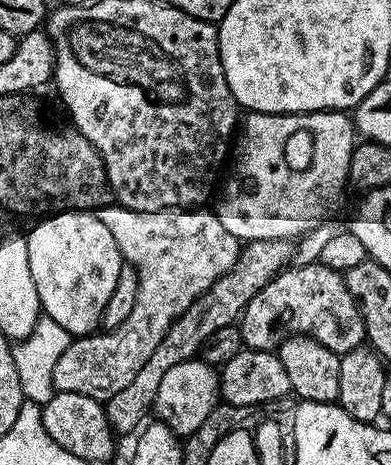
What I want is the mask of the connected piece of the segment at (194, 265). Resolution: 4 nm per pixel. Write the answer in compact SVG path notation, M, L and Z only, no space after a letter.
M120 205L97 208L95 214L99 221L103 221L103 225L107 225L111 237L115 237L115 245L121 250L122 260L137 271L139 293L135 293L135 305L123 325L113 331L102 330L97 334L78 336L71 341L55 365L53 383L56 392L81 393L92 399L106 401L126 388L135 373L147 365L147 357L155 353L159 341L163 341L173 322L187 313L193 302L203 297L203 293L207 293L207 289L211 289L211 285L215 285L215 281L219 281L219 277L223 277L223 273L235 265L242 244L234 235L227 233L227 229L223 229L223 221L219 221L216 213L205 210L209 209L136 211Z

